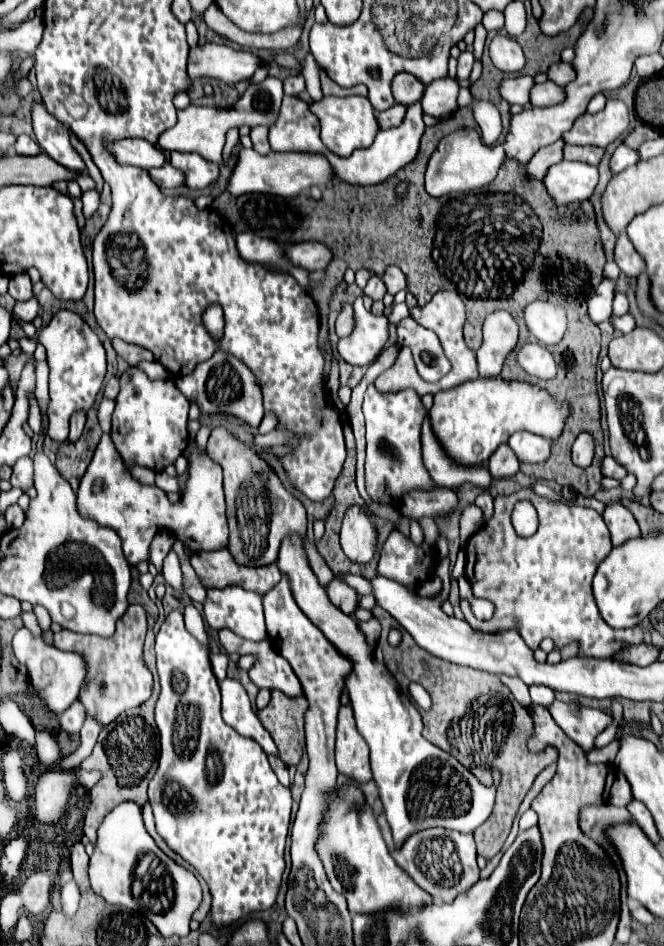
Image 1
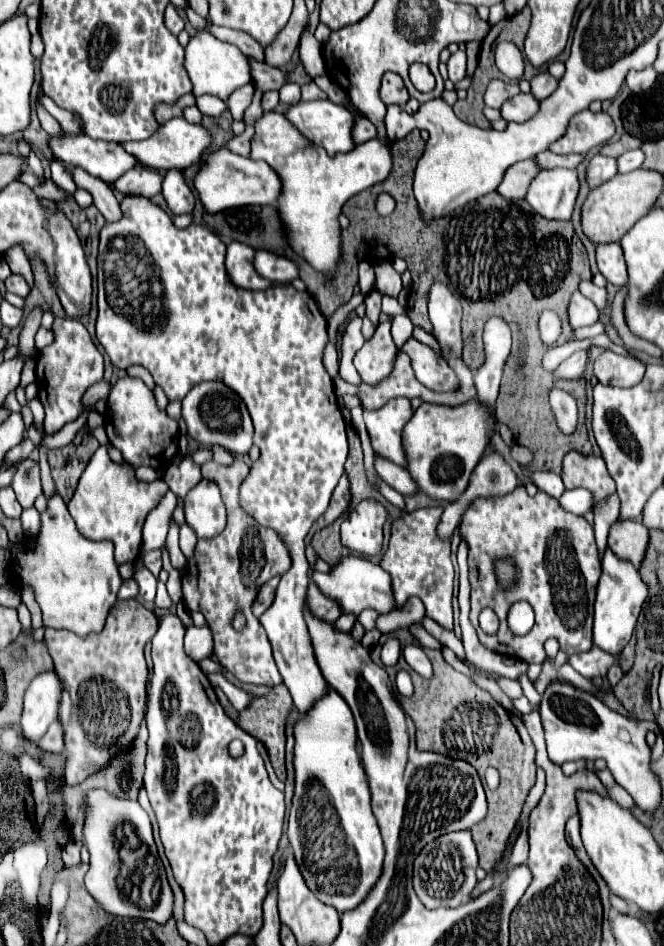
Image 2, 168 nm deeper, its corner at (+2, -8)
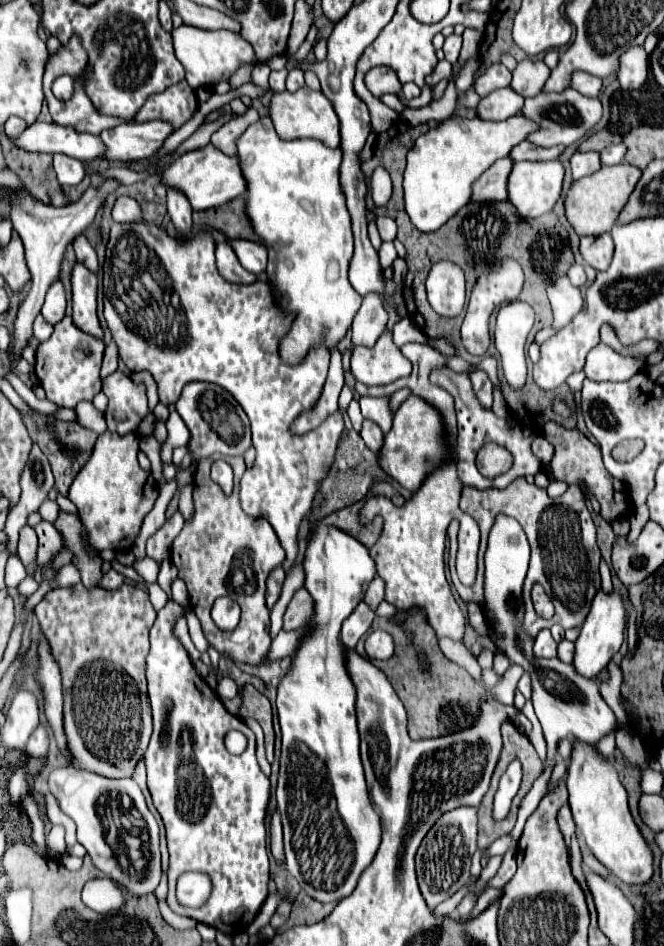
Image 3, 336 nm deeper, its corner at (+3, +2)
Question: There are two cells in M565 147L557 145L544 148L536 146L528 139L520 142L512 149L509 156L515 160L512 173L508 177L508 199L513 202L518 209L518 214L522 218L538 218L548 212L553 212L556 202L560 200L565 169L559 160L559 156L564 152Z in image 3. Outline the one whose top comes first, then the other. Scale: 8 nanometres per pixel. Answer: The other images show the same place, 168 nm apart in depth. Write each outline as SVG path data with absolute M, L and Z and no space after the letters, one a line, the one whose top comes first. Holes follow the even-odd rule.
M526 139L515 146L509 156L515 162L557 160L564 150L565 147L562 145L544 148L543 146L536 146L536 144Z
M559 159L515 162L512 173L508 177L508 199L513 202L522 218L538 218L553 212L562 194L564 175L565 169Z

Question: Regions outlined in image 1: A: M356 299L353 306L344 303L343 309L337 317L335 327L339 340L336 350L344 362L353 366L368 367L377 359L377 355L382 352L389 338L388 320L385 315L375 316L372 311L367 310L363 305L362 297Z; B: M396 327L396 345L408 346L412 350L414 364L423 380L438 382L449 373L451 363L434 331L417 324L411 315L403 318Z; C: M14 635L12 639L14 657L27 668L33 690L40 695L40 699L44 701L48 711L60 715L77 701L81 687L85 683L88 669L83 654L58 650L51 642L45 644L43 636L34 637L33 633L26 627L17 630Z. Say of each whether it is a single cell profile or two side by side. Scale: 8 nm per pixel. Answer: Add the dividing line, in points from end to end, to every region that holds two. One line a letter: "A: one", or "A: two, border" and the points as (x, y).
A: two, border (353, 306), (351, 330), (346, 335), (339, 337)
B: one
C: one

